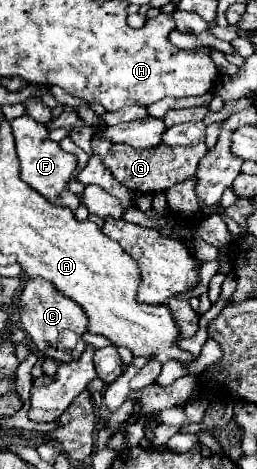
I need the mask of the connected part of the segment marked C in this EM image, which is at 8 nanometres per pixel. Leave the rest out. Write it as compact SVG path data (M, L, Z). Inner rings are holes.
M28 278L22 286L20 296L16 298L16 306L20 308L20 322L24 332L28 332L34 346L46 358L54 358L56 362L70 362L80 358L86 348L82 334L86 332L88 316L76 302L60 296L60 292L54 290L50 282L44 282L42 278Z

